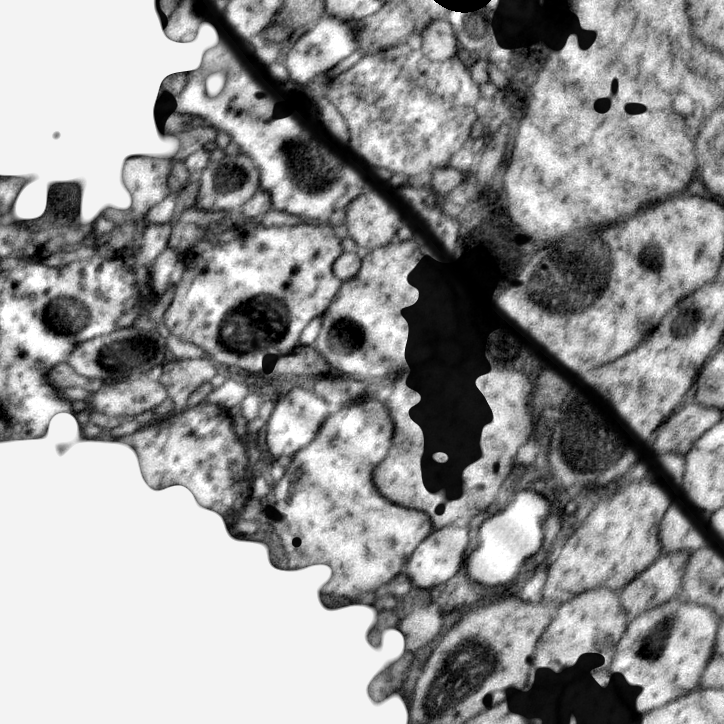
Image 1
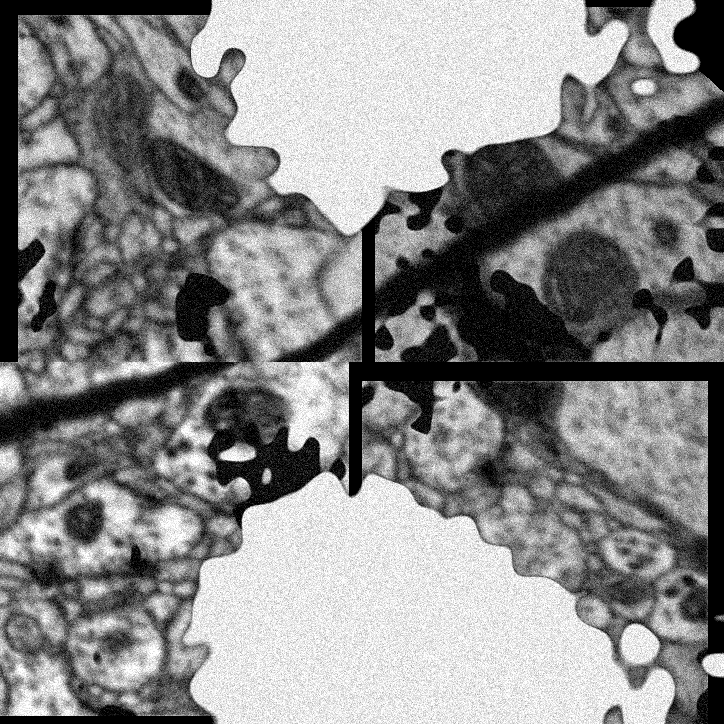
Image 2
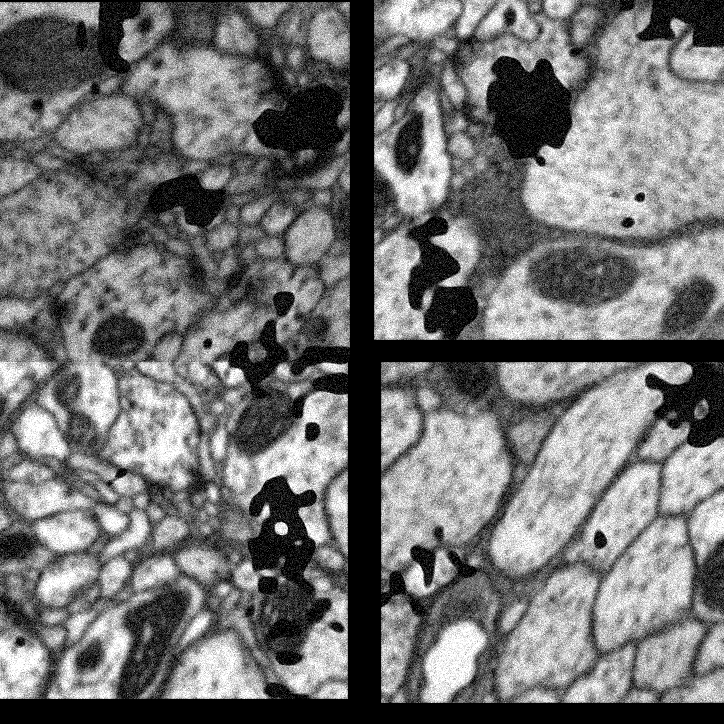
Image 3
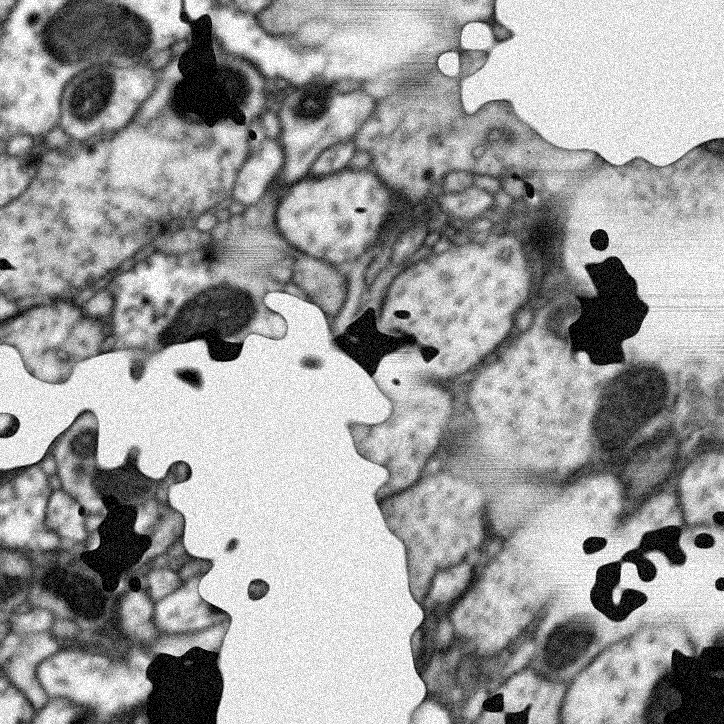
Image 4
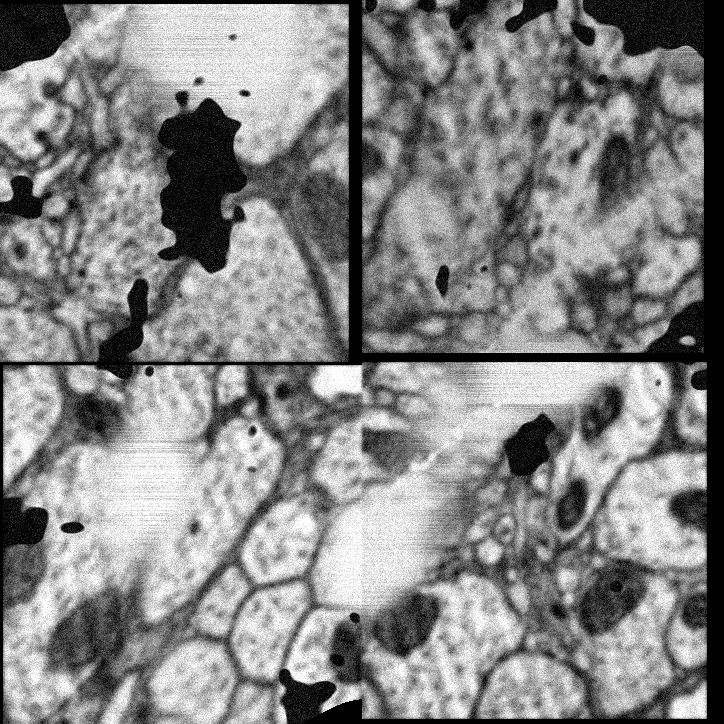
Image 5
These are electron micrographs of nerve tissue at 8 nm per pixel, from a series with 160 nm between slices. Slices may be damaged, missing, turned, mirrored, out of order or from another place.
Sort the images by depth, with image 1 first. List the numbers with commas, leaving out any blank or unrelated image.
1, 2, 3, 5, 4

